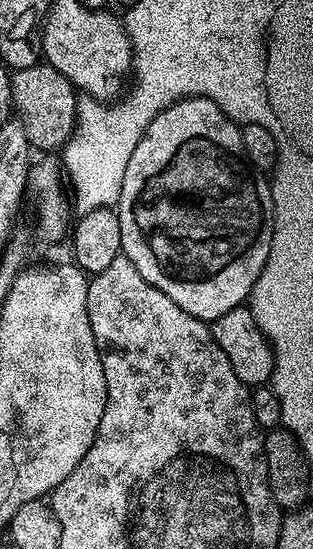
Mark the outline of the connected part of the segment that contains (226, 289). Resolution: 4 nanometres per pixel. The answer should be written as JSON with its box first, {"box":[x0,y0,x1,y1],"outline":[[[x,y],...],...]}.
{"box":[116,98,274,324],"outline":[[[183,98],[181,102],[174,102],[164,112],[160,112],[148,124],[144,136],[136,144],[132,152],[132,160],[128,160],[128,168],[124,168],[124,184],[120,188],[116,213],[120,220],[120,240],[122,254],[168,300],[176,300],[184,312],[196,316],[201,322],[212,324],[224,312],[232,312],[232,308],[243,305],[249,299],[252,288],[268,260],[268,252],[274,235],[274,201],[270,195],[270,182],[250,164],[250,158],[244,148],[244,140],[239,123],[233,122],[221,108],[207,98]]]}

